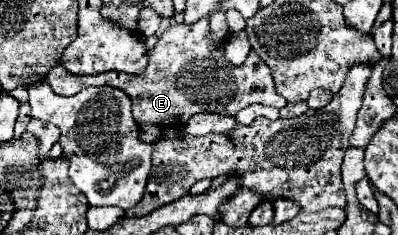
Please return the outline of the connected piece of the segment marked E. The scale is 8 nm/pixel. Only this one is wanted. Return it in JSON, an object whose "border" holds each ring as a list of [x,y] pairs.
{"border":[[[200,19],[192,25],[174,23],[160,37],[154,49],[148,51],[148,65],[140,75],[128,75],[120,71],[106,71],[100,75],[78,77],[68,73],[62,65],[56,65],[46,81],[58,95],[76,95],[80,89],[90,85],[112,85],[126,91],[132,99],[134,119],[144,125],[164,125],[164,127],[182,127],[196,113],[220,113],[234,115],[242,107],[252,103],[270,105],[282,109],[286,105],[284,97],[274,89],[272,71],[268,65],[250,51],[248,61],[242,67],[234,67],[224,59],[224,41],[214,45],[208,42],[208,19]]]}

